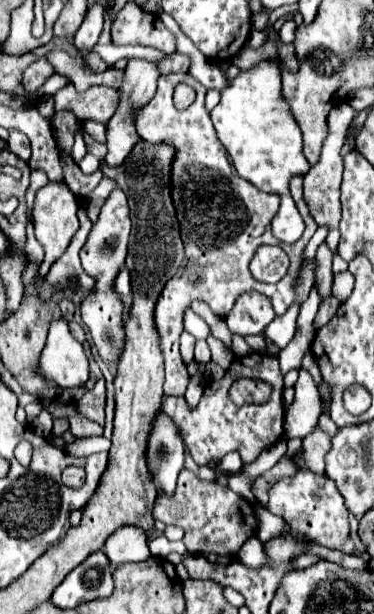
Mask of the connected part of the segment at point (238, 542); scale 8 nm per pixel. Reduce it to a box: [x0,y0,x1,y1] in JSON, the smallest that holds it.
[153,469,257,555]

